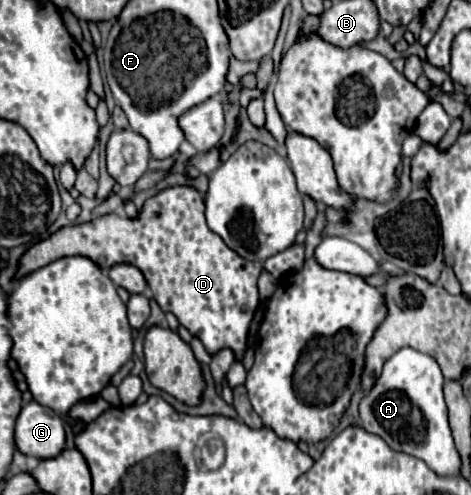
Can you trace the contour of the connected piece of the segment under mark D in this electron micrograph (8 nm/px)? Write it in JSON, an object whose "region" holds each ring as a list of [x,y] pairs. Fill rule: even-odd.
{"region":[[[172,187],[158,193],[144,203],[144,209],[136,219],[104,215],[90,223],[60,229],[26,251],[16,279],[70,255],[88,257],[100,269],[110,269],[118,263],[138,267],[160,309],[174,313],[180,325],[198,337],[210,355],[230,347],[236,353],[236,359],[242,359],[248,327],[258,307],[256,281],[262,265],[242,259],[208,229],[204,199],[194,187]]]}

